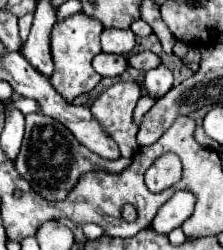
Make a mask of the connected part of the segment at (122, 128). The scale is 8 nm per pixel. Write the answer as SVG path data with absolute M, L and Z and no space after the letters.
M136 81L114 83L108 87L92 105L92 115L104 125L106 133L114 137L120 147L122 157L134 155L138 149L136 143L136 123L132 119L136 101L140 99L140 85Z

